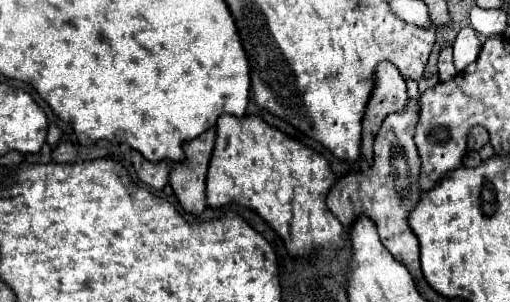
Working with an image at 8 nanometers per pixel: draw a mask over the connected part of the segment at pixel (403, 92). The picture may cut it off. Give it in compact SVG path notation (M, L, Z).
M381 61L375 69L373 93L367 101L363 115L363 133L361 133L361 155L371 161L373 157L373 137L379 131L381 121L387 113L401 111L407 101L407 87L397 67L389 61Z

